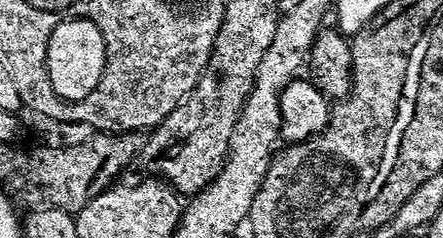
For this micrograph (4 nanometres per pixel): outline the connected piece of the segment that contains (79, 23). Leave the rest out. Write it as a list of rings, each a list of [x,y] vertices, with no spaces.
[[[68,20],[50,35],[47,68],[52,86],[62,100],[72,103],[90,97],[101,84],[107,65],[107,46],[95,23],[88,20]]]

